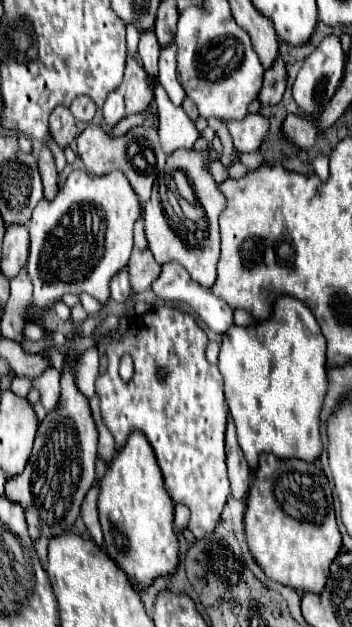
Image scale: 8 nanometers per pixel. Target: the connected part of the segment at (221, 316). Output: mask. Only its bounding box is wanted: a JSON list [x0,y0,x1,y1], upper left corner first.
[152,264,234,334]

